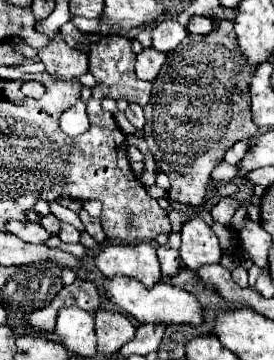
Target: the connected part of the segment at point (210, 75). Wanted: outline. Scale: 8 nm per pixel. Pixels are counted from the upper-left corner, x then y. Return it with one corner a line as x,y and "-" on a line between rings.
228,20
220,22
218,40
190,34
168,52
162,72
152,82
154,94
150,106
146,106
162,108
162,118
150,118
144,136
158,170
168,176
184,176
184,182
172,182
168,192
172,200
198,206
204,198
210,172
224,160
226,150
256,132
250,116
248,88
254,70
256,68
246,62
242,50
238,50
234,24

